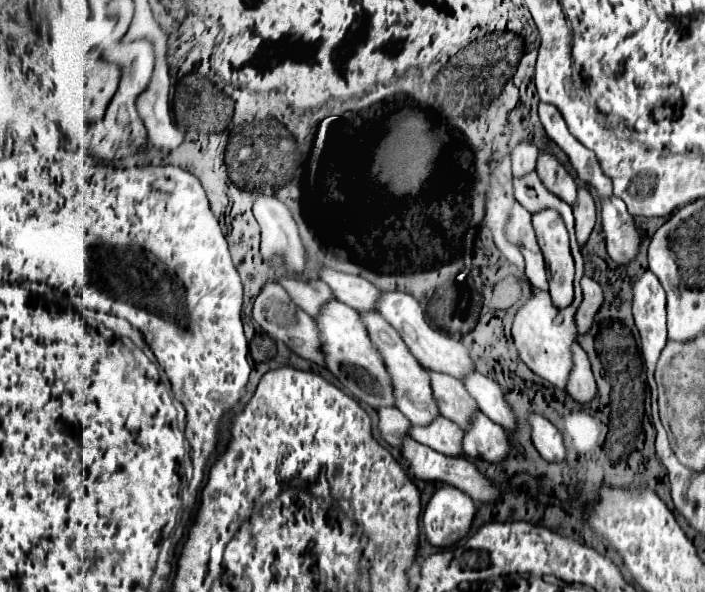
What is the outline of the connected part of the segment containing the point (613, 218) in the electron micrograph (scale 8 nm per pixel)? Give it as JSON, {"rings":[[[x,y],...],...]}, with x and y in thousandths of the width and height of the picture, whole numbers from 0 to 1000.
{"rings":[[[865,333],[854,343],[854,387],[865,438],[877,448],[894,448],[905,434],[908,397],[882,336]]]}

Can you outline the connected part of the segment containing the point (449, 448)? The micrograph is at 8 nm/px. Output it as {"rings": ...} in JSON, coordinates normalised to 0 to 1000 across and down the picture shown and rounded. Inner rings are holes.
{"rings":[[[633,704],[616,708],[607,721],[584,721],[582,728],[584,742],[590,742],[599,752],[607,752],[610,758],[638,769],[638,772],[655,772],[655,735],[658,728],[641,715]]]}

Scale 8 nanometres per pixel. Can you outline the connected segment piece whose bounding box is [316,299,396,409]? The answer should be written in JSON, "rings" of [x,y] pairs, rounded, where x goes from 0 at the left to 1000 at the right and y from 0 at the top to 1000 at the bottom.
{"rings":[[[474,505],[460,519],[457,532],[448,542],[457,563],[457,576],[460,576],[462,623],[494,657],[494,664],[502,667],[508,677],[522,681],[530,691],[562,688],[553,633],[542,613],[542,600],[536,600],[536,590],[530,586],[519,559],[519,549],[513,546],[511,529]]]}

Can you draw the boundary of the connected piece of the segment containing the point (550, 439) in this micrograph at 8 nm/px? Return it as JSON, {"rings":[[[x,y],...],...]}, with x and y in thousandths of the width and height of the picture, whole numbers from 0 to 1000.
{"rings":[[[769,701],[749,704],[755,718],[755,745],[766,769],[780,782],[797,782],[803,775],[803,755],[794,728]]]}

